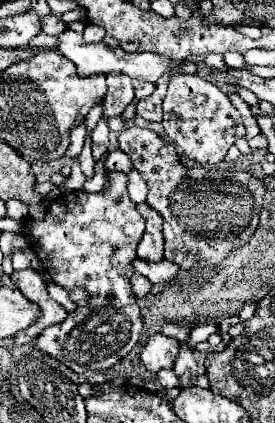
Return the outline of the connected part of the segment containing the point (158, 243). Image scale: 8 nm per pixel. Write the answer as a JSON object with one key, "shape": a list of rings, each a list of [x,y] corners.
{"shape":[[[147,203],[137,205],[137,211],[147,221],[145,235],[143,235],[143,239],[137,247],[137,257],[143,259],[143,261],[161,261],[163,259],[163,233],[161,233],[163,219]]]}

